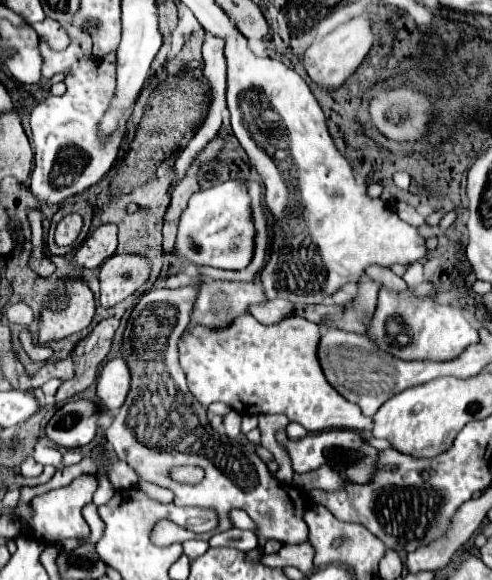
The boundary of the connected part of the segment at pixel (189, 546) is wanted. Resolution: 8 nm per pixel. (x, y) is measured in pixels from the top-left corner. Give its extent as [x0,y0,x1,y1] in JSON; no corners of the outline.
[182,539,208,561]

